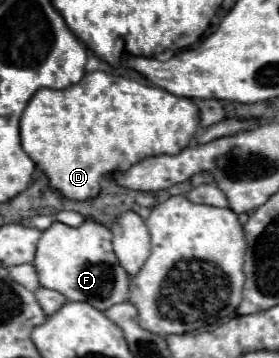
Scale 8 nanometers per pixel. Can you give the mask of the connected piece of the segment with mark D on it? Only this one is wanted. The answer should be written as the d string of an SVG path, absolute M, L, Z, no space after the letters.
M95 71L87 73L79 83L67 89L39 89L27 103L19 127L23 151L47 177L49 187L59 191L65 199L87 201L101 193L101 181L111 179L111 173L123 173L123 169L129 169L135 161L151 155L181 153L199 127L199 109L187 97L177 97L165 89L125 79L121 75Z

